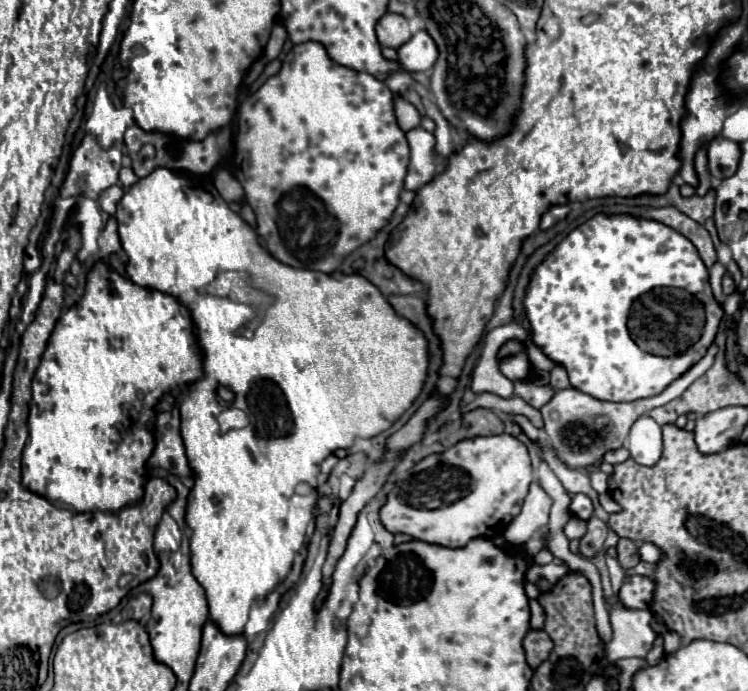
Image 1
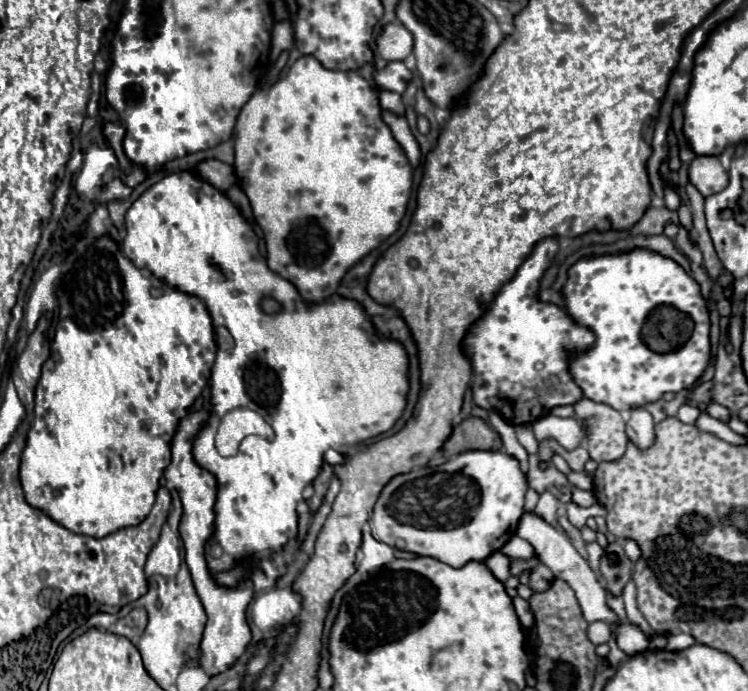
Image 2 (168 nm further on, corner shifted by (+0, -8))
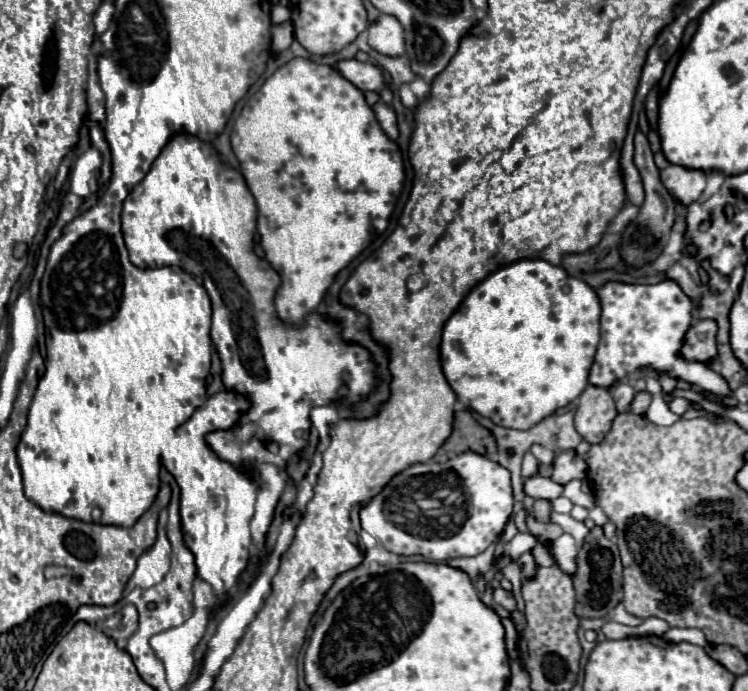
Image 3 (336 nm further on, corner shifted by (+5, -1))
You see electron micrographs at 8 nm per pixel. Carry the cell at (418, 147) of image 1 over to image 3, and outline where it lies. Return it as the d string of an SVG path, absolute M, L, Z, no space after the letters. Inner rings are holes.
M376 102L372 106L372 110L374 110L374 114L376 114L376 118L378 118L384 134L390 140L396 140L398 138L398 128L396 128L396 114L394 114L394 110L390 106L386 106L384 102Z

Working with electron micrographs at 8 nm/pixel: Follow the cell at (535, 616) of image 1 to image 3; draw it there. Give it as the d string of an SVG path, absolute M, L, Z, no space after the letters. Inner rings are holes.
M494 584L494 586L492 586L492 598L494 598L494 602L496 602L496 604L500 604L502 608L506 608L508 612L512 612L512 610L516 608L516 602L514 602L512 594L510 594L510 592L506 592L504 588L500 588L498 584Z

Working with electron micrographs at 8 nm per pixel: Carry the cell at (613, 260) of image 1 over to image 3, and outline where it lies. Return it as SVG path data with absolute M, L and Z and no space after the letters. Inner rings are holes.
M664 280L654 286L632 286L620 282L608 282L598 290L602 302L602 318L600 318L600 344L594 356L594 364L590 370L590 382L602 388L612 386L618 378L638 370L640 366L648 366L656 372L670 374L674 378L696 384L708 392L718 396L732 396L730 386L722 376L704 364L686 362L680 358L678 350L682 346L682 336L692 324L692 300L680 290L676 282Z

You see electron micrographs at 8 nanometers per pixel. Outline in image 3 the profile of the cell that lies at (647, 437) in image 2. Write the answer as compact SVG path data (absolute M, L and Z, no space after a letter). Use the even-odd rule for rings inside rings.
M618 384L614 388L612 396L614 396L614 402L616 402L618 412L628 412L628 406L630 406L630 402L634 398L634 388L630 384Z

